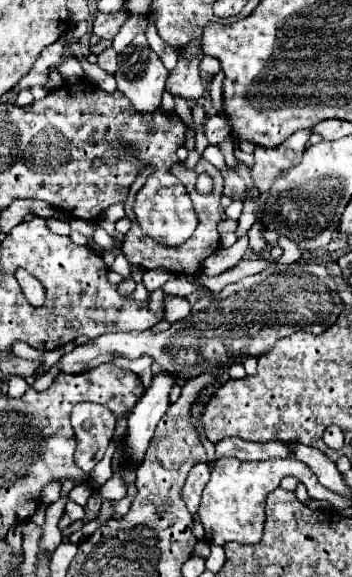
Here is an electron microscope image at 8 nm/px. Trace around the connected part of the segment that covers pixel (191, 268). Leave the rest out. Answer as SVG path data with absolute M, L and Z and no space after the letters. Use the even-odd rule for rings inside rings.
M199 159L197 165L193 169L187 169L185 163L175 163L170 167L170 172L175 175L186 188L191 201L193 201L193 207L195 207L195 213L197 213L197 219L199 219L199 225L195 229L195 233L191 235L191 239L187 239L187 243L179 245L179 247L167 247L167 245L161 245L161 243L155 243L155 239L147 239L147 235L143 235L139 231L139 223L135 219L135 213L133 213L133 201L135 201L135 195L129 195L127 201L125 201L125 213L127 217L131 219L133 227L131 231L125 235L125 241L123 241L123 253L127 257L129 263L149 271L149 269L167 269L171 273L181 273L181 275L197 275L201 271L201 265L203 261L215 253L219 249L219 231L217 231L217 223L221 221L221 213L219 213L219 201L221 201L221 191L223 191L223 177L219 173L219 169L215 169L207 159ZM201 173L207 173L211 179L213 179L213 191L209 195L203 195L197 191L197 177Z

